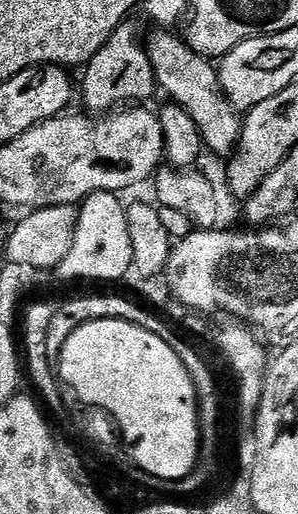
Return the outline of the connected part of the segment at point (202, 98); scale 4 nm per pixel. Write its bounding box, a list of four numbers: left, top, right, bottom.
[145,27,241,154]

